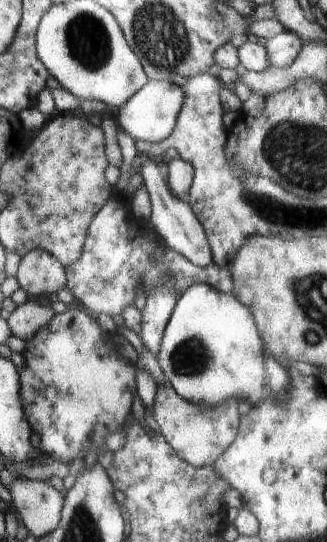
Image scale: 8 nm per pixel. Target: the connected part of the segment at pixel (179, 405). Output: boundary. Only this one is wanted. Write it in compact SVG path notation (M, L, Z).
M167 381L157 386L152 415L161 428L161 434L186 463L194 467L213 465L237 438L241 414L237 400L231 399L215 407L203 407L185 401L175 394L173 385Z

